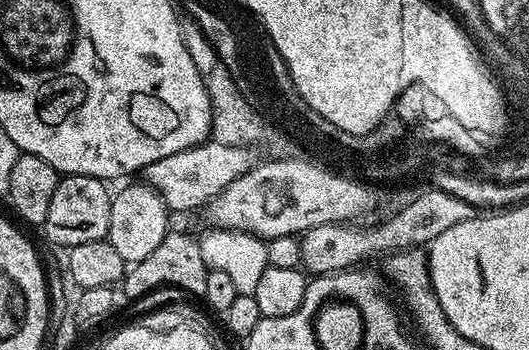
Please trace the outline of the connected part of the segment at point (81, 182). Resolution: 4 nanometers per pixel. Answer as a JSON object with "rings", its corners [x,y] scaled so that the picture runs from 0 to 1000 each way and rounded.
{"rings":[[[123,500],[108,520],[102,563],[95,563],[95,600],[79,640],[83,671],[115,711],[155,700],[161,689],[185,689],[204,680],[208,654],[208,597],[214,549],[195,511],[161,500]]]}

